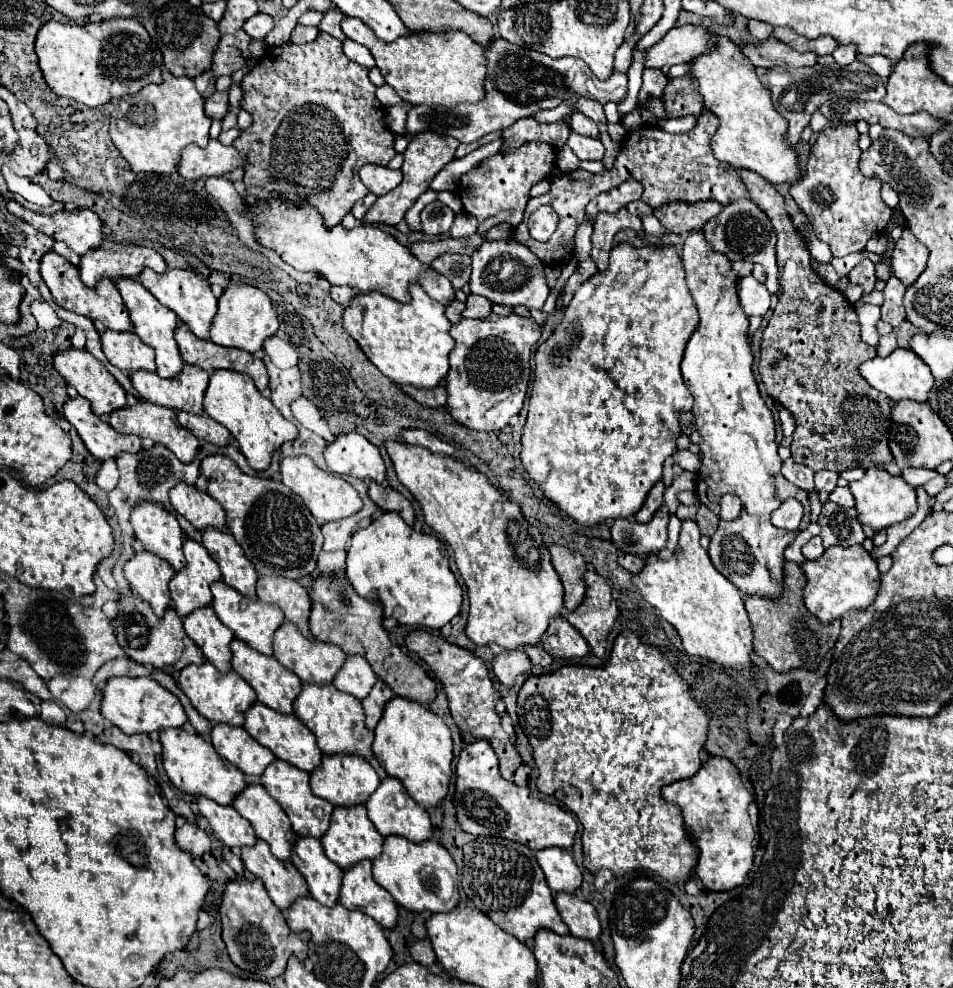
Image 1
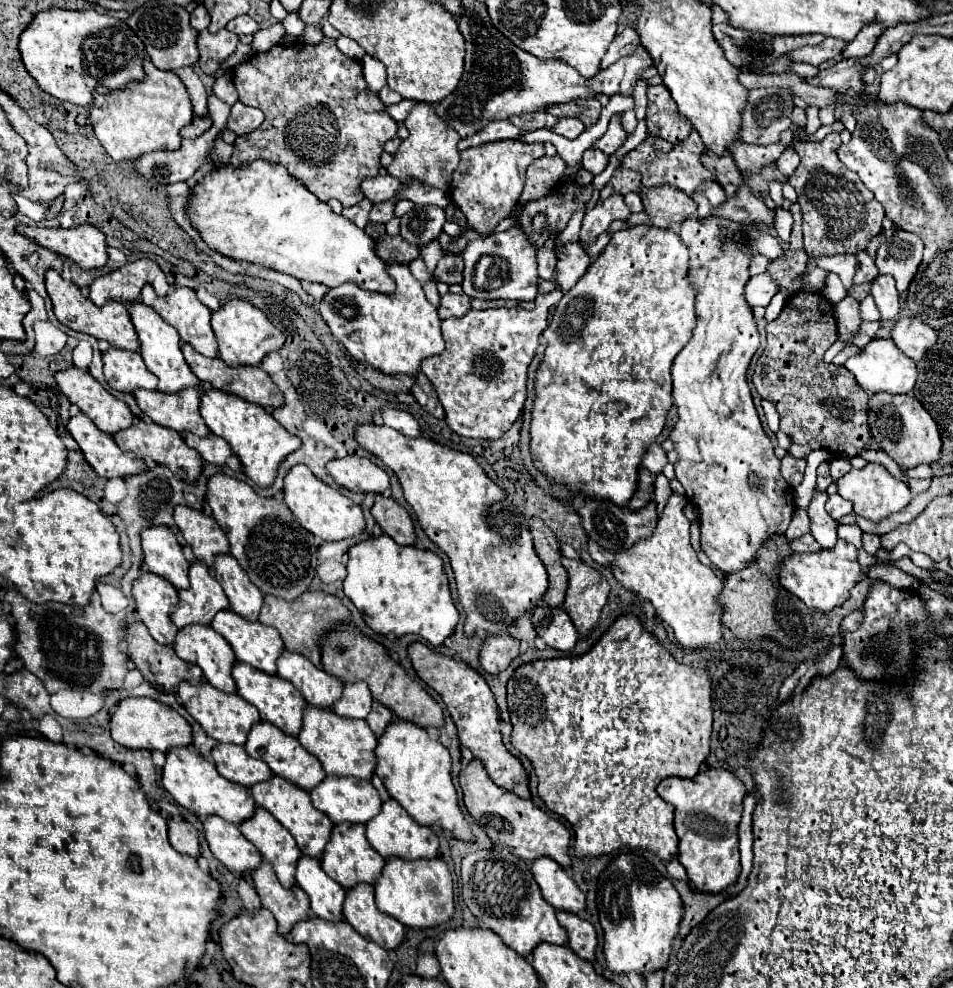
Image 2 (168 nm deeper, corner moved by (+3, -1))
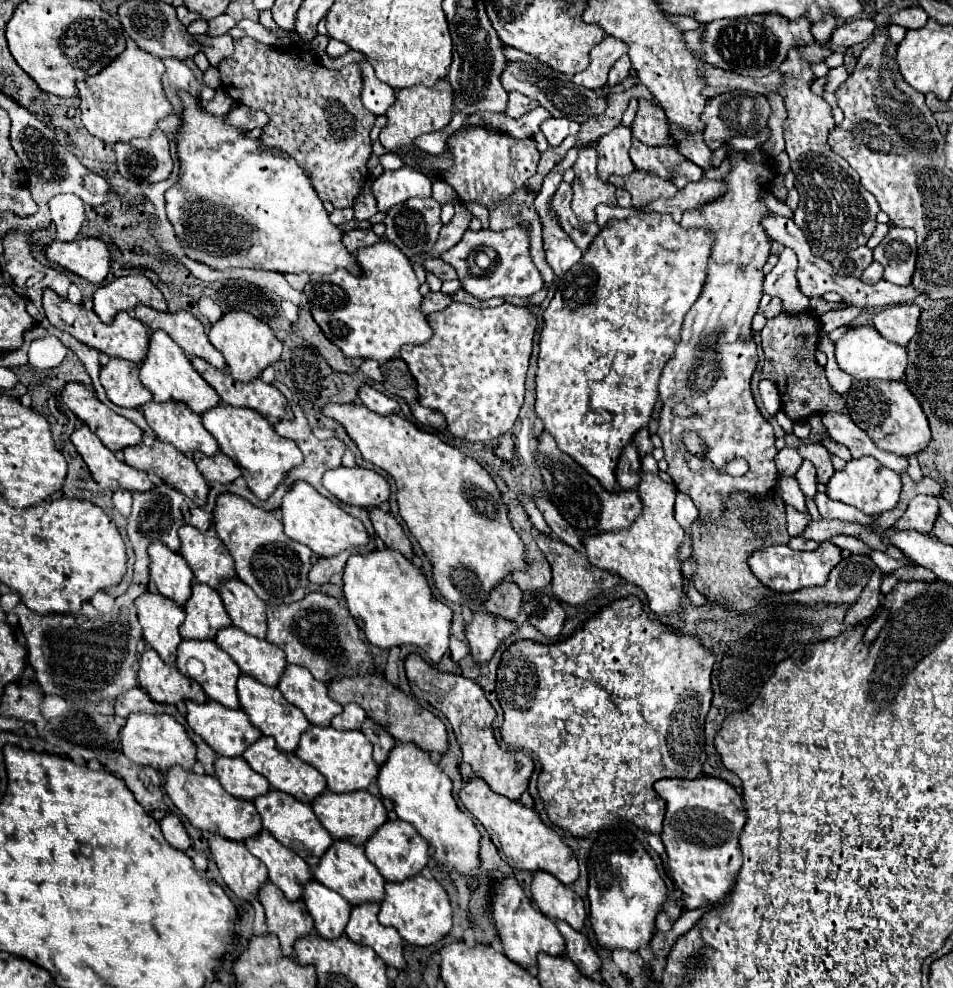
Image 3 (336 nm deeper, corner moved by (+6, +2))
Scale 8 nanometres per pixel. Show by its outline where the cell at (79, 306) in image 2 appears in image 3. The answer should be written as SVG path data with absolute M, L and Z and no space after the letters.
M45 288L45 292L43 292L43 308L45 308L47 320L55 328L59 328L63 332L69 332L77 340L85 342L87 346L91 346L99 352L105 352L107 356L117 356L117 358L125 358L125 360L131 360L131 362L139 364L147 354L149 330L141 320L131 318L127 312L117 312L113 322L105 324L105 322L97 320L97 314L93 310L85 310L85 306L73 304L71 300L67 300L63 296L57 296L51 288Z

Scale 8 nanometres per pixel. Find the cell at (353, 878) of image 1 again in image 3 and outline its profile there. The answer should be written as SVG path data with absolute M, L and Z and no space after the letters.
M365 902L353 906L345 934L357 944L371 946L377 952L377 956L385 960L387 966L395 966L397 970L401 970L405 968L403 948L401 948L403 940L395 928L383 926L377 920L377 914L379 914L377 902Z

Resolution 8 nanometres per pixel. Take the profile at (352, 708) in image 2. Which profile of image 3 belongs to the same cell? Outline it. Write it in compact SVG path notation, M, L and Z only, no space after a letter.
M349 702L343 706L343 712L331 720L331 726L337 730L359 730L365 716L365 710L357 702Z

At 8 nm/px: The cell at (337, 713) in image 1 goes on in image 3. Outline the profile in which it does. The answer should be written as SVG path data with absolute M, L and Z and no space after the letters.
M311 724L307 732L301 736L295 754L327 778L327 788L331 792L353 792L365 790L377 778L379 766L371 758L371 750L373 746L361 730L335 730L333 726Z

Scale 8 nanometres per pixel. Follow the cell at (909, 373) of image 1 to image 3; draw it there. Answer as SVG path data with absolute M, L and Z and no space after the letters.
M853 326L841 340L835 342L835 358L841 370L851 374L855 380L885 380L897 382L907 370L907 350L889 344L873 326Z

